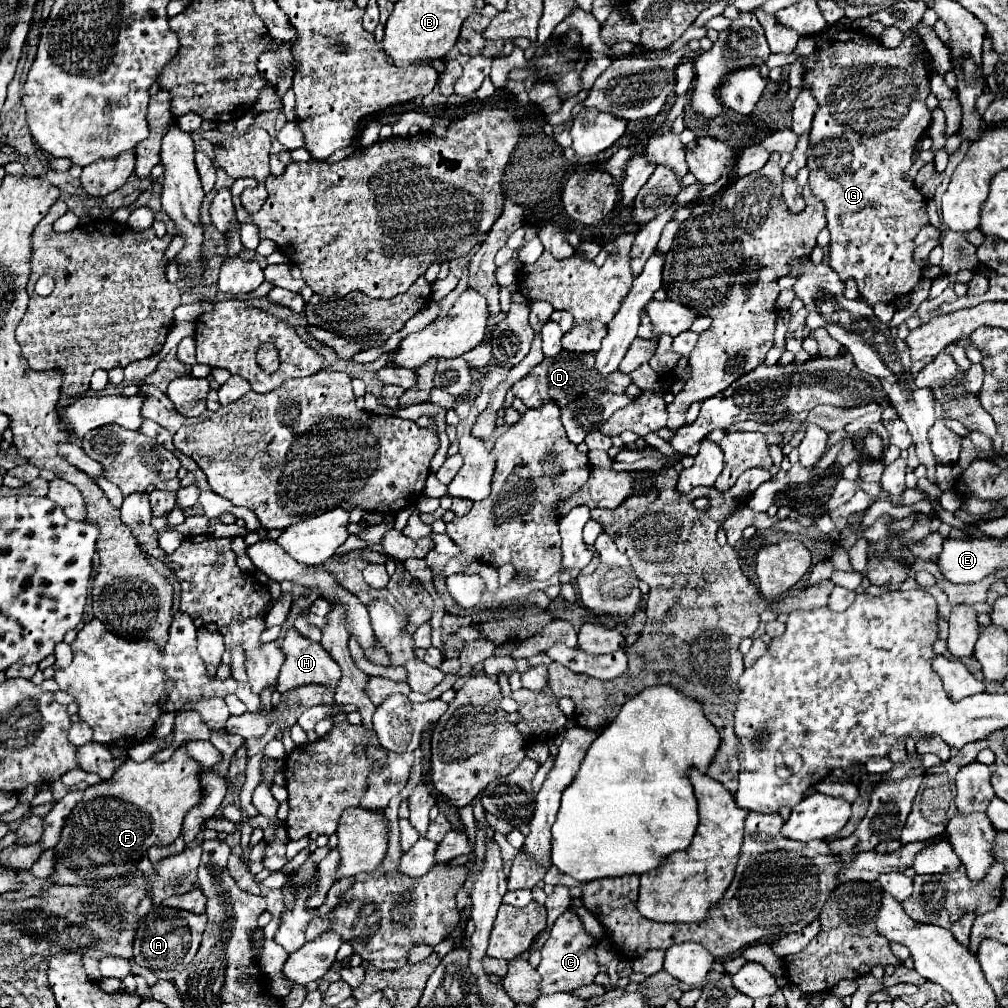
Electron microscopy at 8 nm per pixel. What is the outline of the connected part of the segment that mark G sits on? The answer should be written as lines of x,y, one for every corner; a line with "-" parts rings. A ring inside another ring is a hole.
832,23
824,29
824,33
818,37
818,41
820,41
820,45
814,51
814,55
804,59
804,83
802,83
802,87
810,89
816,103
820,105
816,115
814,115
814,123
812,123
812,131
810,131
810,147
808,147
810,179
808,181
810,181
812,193
820,201
824,201
824,205
826,205
826,219
828,219
828,231
830,231
830,267
840,275
842,281
848,277
854,277
854,281
858,283
860,295
868,305
874,305
878,301
894,301
896,297
908,295
912,291
912,287
922,279
922,269
912,261
912,253
914,253
916,233
924,225
928,225
926,201
924,201
922,193
916,189
916,185
912,181
904,181
902,175
906,171
910,171
910,167
914,163
914,145
932,121
932,113
926,107
926,97
930,93
930,71
922,59
910,57
912,47
914,47
914,37
906,37
896,49
890,49
890,47
884,47
878,39
874,39
872,35
868,35
864,31
856,31
856,29
842,31
842,29
838,29
836,23

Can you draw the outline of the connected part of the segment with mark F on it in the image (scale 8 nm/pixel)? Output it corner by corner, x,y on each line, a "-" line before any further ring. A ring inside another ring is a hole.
186,743
174,749
172,757
168,761
154,761
146,759
142,763
136,763
128,759
122,763
114,777
110,781
102,781
98,785
92,785
84,791
82,801
74,807
72,815
68,817
62,837
56,845
58,857
56,857
56,871
52,879
60,885
88,885
88,887
106,887
106,889
118,889
128,885
132,879
132,869
138,865
140,857
152,847
152,845
170,845
180,833
182,833
182,821
186,813
198,805
202,799
202,783
200,783
200,763
192,759
186,753

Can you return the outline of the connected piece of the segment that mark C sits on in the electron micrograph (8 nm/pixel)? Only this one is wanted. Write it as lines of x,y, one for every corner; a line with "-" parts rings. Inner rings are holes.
566,911
556,919
548,941
542,947
542,961
538,969
542,975
542,983
540,983
542,995
550,995
558,991
574,991
578,987
592,983
594,977
598,975
600,965
596,959
596,941
590,933
586,933
580,917
574,911

